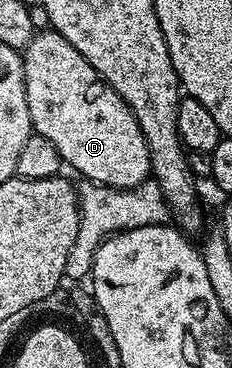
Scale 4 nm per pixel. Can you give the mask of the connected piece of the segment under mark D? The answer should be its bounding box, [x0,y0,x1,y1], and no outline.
[21,31,150,189]

